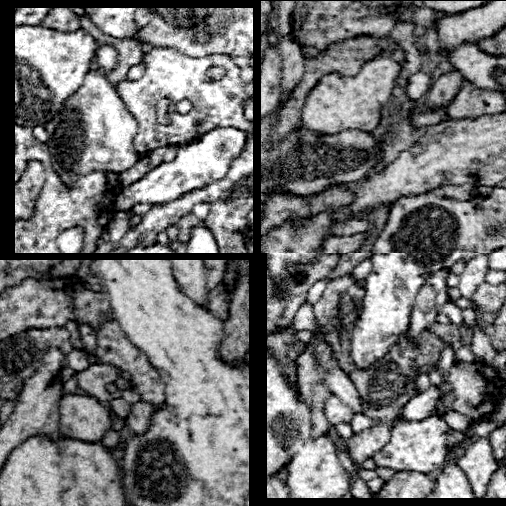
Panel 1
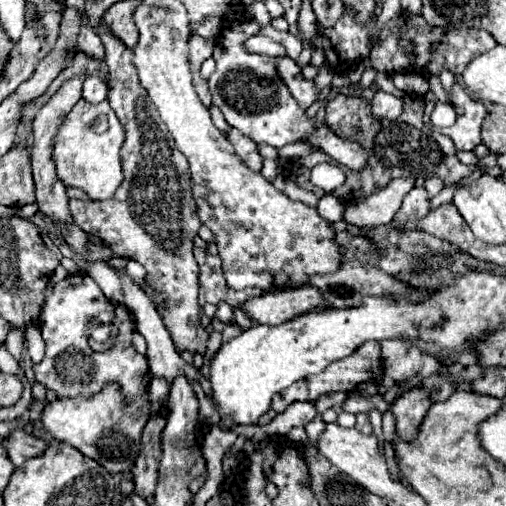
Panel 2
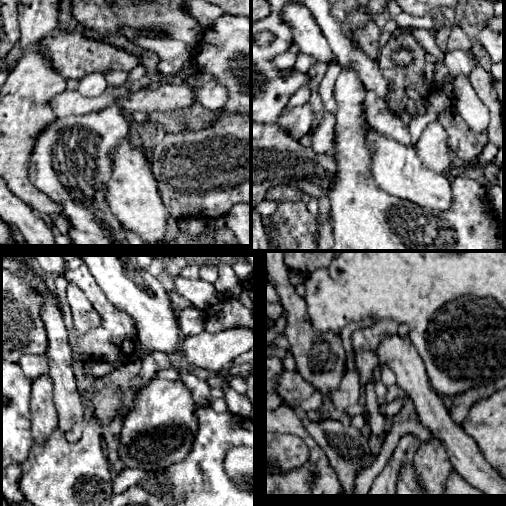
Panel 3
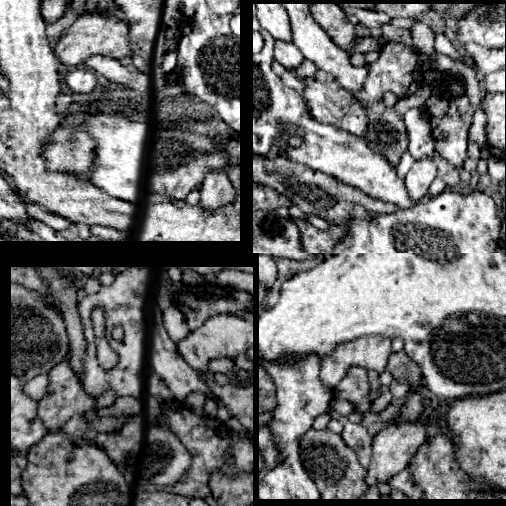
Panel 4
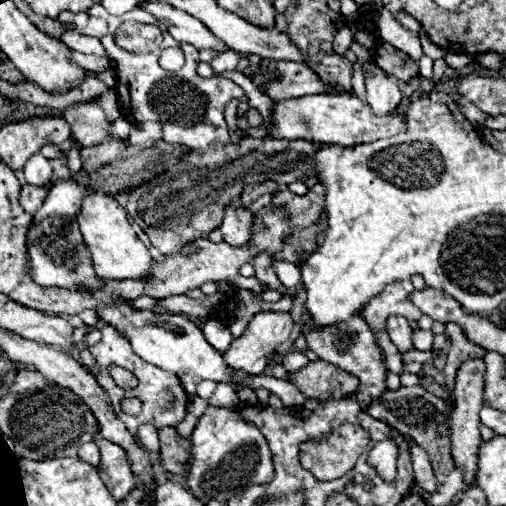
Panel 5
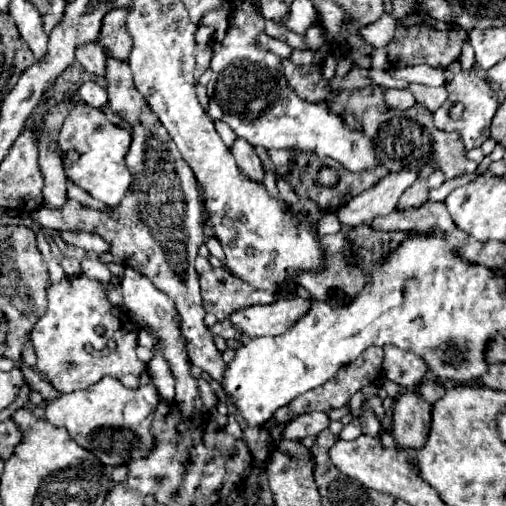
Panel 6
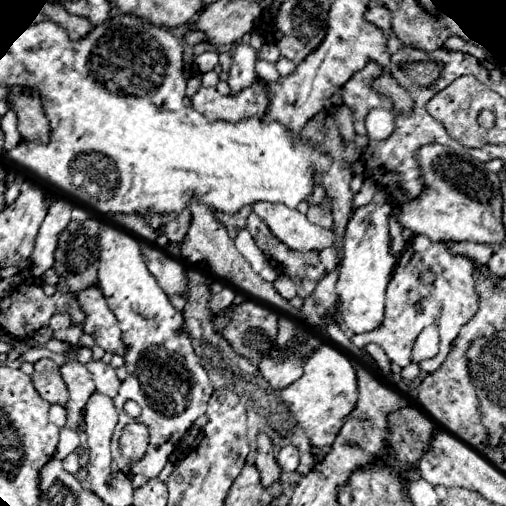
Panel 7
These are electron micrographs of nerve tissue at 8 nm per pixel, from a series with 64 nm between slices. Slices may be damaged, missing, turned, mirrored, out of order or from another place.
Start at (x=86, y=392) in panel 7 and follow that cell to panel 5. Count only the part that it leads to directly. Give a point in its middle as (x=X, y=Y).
(x=239, y=35)

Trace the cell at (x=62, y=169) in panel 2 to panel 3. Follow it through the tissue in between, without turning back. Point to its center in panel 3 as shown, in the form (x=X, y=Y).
(x=133, y=195)

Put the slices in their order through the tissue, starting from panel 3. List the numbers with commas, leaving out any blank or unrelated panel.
3, 5, 4, 7, 1, 6, 2

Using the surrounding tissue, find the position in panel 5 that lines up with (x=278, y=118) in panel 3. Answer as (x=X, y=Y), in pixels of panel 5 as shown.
(x=223, y=125)

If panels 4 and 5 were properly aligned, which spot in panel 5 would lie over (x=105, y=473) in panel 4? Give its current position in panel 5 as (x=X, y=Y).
(x=185, y=505)

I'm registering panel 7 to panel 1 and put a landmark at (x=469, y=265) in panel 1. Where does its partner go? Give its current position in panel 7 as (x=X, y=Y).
(x=119, y=386)

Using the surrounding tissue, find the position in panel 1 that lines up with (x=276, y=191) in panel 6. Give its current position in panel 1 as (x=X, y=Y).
(x=334, y=265)

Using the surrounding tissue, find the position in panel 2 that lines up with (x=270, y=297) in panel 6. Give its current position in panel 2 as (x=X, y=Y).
(x=265, y=287)

